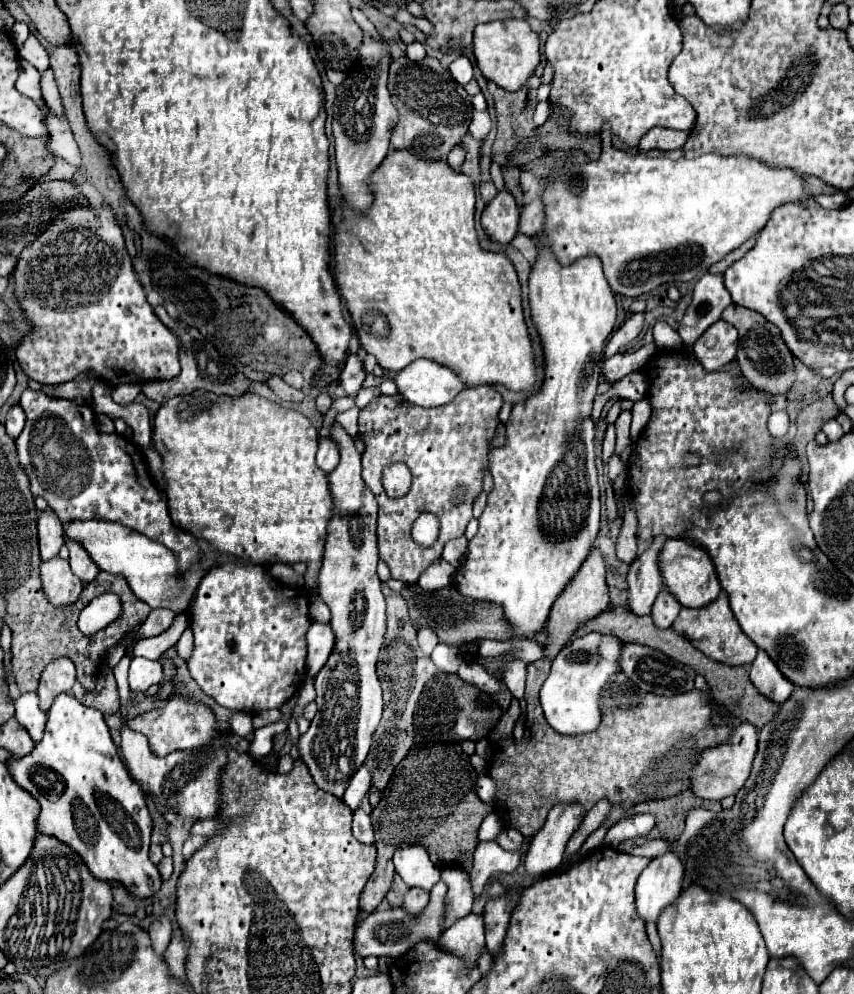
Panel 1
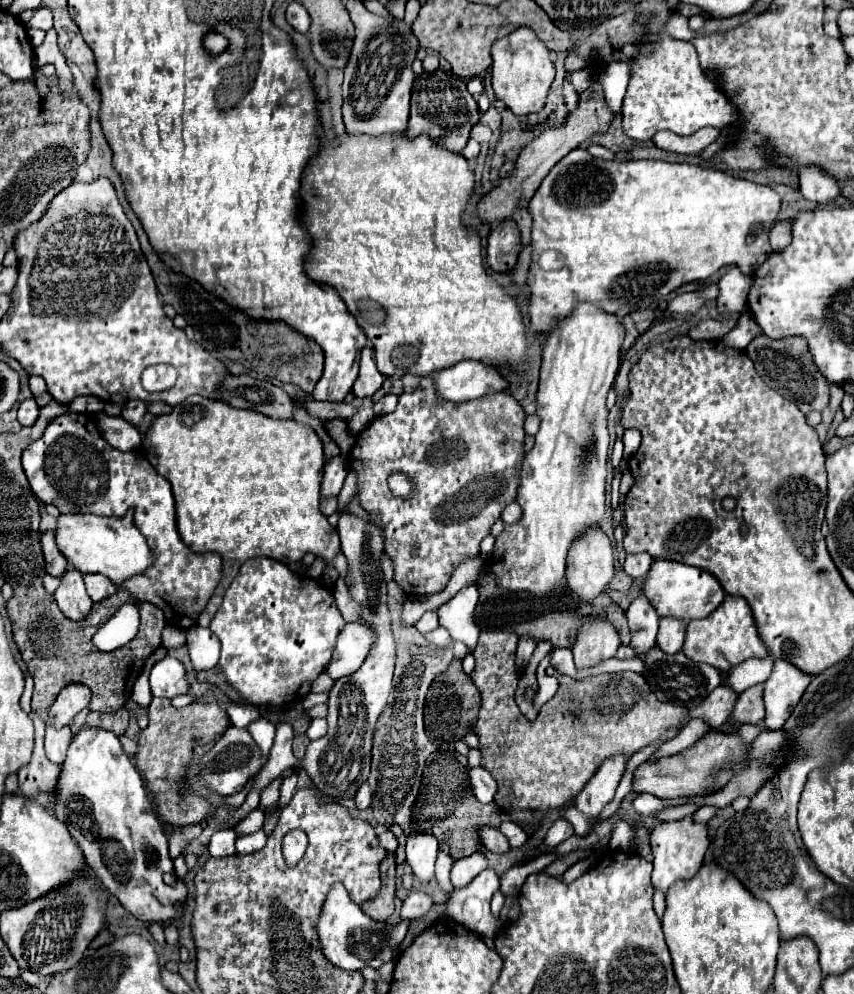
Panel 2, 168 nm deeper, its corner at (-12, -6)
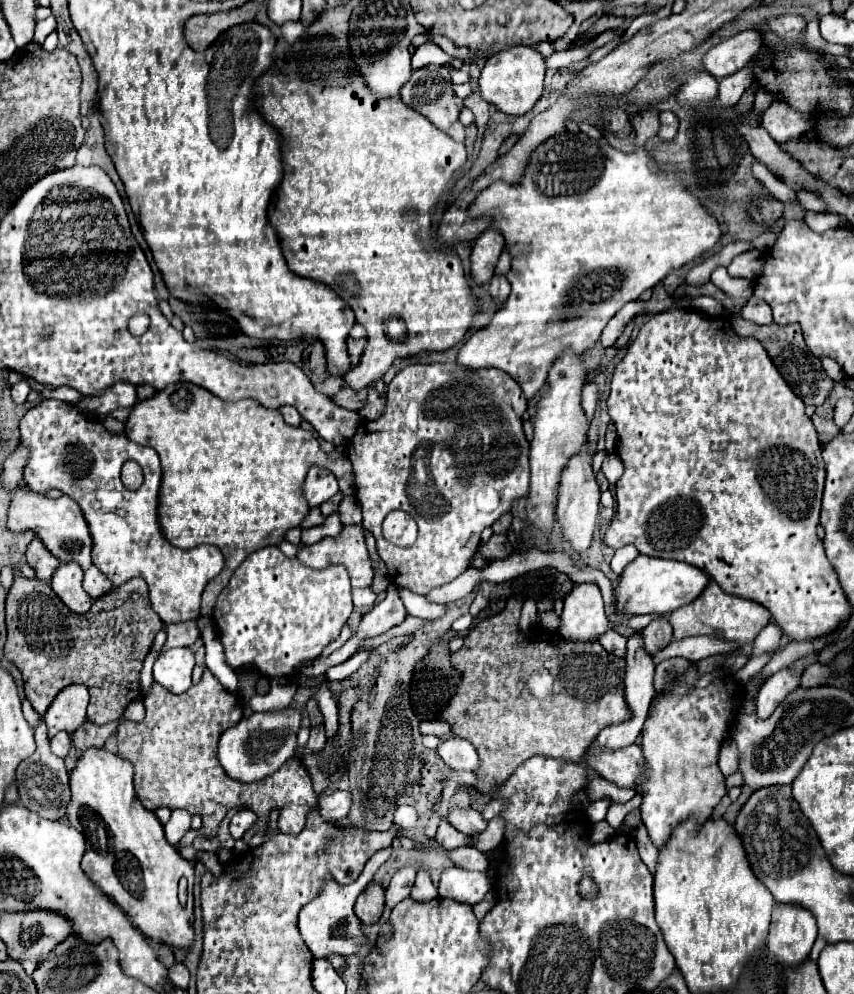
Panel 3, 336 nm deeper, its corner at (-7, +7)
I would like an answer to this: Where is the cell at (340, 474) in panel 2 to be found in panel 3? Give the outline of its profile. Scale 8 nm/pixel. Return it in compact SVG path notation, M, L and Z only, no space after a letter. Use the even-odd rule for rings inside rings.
M310 468L306 482L304 482L304 496L310 506L320 506L328 498L332 498L338 492L338 482L330 470L324 468Z

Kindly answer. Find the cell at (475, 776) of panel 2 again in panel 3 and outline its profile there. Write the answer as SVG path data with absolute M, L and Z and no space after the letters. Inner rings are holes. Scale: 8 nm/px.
M450 738L446 740L440 748L438 754L442 756L442 760L454 768L454 770L466 770L466 772L476 772L478 770L478 754L474 750L474 746L470 742L466 742L464 738Z

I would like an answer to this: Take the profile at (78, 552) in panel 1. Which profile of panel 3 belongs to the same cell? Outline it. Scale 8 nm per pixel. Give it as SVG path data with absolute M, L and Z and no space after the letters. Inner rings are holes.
M90 566L84 572L84 590L92 596L92 598L100 598L102 594L106 594L112 588L110 578L106 578L106 574L102 574L96 566Z

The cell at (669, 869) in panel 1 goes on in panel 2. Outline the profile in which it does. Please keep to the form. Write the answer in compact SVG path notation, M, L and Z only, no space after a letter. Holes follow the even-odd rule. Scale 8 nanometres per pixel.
M683 817L679 821L657 823L651 833L651 851L653 851L653 887L667 893L667 889L679 879L691 879L703 863L705 851L709 847L709 831L707 823L695 823L693 817Z

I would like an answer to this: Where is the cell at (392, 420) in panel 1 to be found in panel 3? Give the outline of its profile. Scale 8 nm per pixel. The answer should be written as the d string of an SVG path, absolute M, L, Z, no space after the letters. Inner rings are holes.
M412 364L412 366L406 366L404 370L400 370L394 380L388 384L386 388L386 394L388 394L388 400L386 400L386 410L380 418L376 420L370 420L370 422L364 422L362 426L358 426L354 438L350 440L350 446L348 446L348 458L354 466L354 486L356 486L356 500L362 508L362 516L364 516L364 528L370 530L376 538L376 546L378 546L378 554L380 558L384 560L386 568L388 568L388 574L392 578L392 582L400 588L408 588L416 594L426 594L430 592L432 588L436 586L442 586L450 580L454 580L458 574L462 574L468 566L470 566L470 558L474 556L474 552L478 550L478 544L480 544L480 532L488 526L492 526L500 514L504 512L510 512L512 504L516 500L520 500L522 496L528 494L528 484L530 484L530 468L528 468L528 442L524 438L524 432L522 432L522 414L526 412L526 396L522 392L522 388L516 384L516 380L512 380L508 374L504 374L502 370L496 370L496 368L488 368L488 370L464 370L462 366L458 364ZM470 394L482 394L484 398L490 400L490 404L494 406L496 412L492 414L486 414L486 416L480 416L476 414L472 408L470 408ZM410 402L420 402L420 412L418 412L418 428L412 430L406 426L406 408L410 408ZM392 510L404 510L408 514L412 514L412 518L416 518L416 524L418 524L418 540L414 542L412 548L398 548L390 542L384 540L382 536L382 520L386 518L386 514L390 514Z

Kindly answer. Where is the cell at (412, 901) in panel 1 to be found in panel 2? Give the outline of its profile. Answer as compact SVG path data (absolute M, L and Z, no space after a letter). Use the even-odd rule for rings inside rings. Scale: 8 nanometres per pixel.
M411 891L401 905L401 919L421 919L431 907L433 901L429 895L421 891Z

